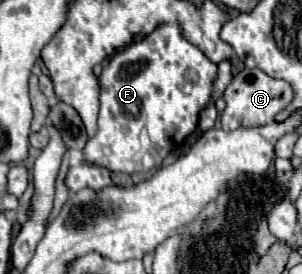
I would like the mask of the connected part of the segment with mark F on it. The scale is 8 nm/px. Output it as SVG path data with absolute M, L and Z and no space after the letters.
M167 23L167 25L161 25L159 29L155 29L151 35L147 35L143 41L139 43L133 43L129 45L127 49L115 53L109 63L105 65L99 81L101 81L101 109L99 109L99 129L95 133L95 137L85 145L83 149L83 155L87 161L91 163L97 163L101 167L107 167L109 171L119 171L119 173L149 173L149 171L155 171L161 167L163 159L167 157L167 153L173 151L173 147L181 145L195 129L197 129L197 117L201 113L201 109L205 109L207 105L213 103L213 97L211 97L211 91L213 91L213 81L215 81L215 75L217 75L217 65L211 63L195 45L191 45L183 35L181 35L181 27L177 23Z

